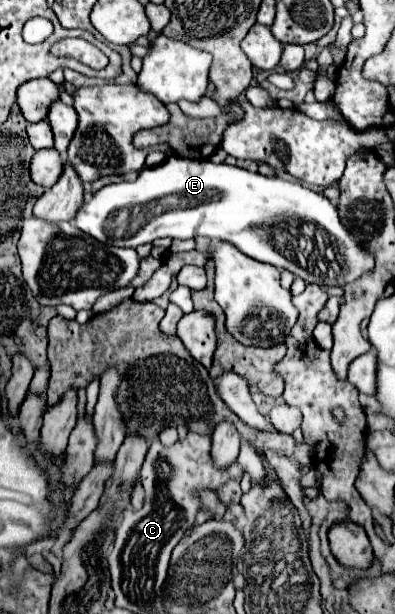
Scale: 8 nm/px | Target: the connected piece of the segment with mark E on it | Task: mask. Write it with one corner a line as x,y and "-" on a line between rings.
170,154
164,164
140,170
136,180
104,186
92,196
90,202
82,204
74,222
88,236
104,244
126,248
136,248
164,236
206,236
210,240
224,240
258,262
288,270
294,276
300,276
306,284
318,286
344,286
372,272
374,268
374,254
350,234
338,216
338,208
324,194
310,190
300,182
288,182
278,176
266,178
258,172
250,172
238,166
178,158
176,154

